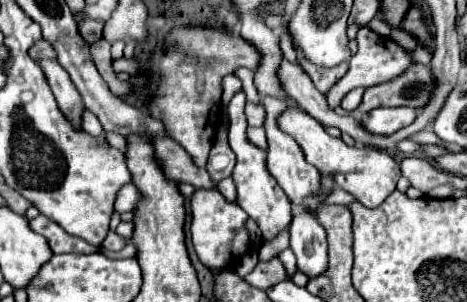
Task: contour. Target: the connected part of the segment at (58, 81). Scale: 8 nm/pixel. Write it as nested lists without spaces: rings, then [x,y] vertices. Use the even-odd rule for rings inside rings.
[[[41,58],[35,62],[41,66],[41,70],[47,76],[47,82],[51,86],[51,92],[59,104],[59,108],[63,110],[63,114],[69,118],[69,122],[73,122],[75,126],[81,126],[81,112],[83,112],[83,100],[77,92],[77,88],[73,86],[69,74],[59,66],[57,60],[47,60]]]

